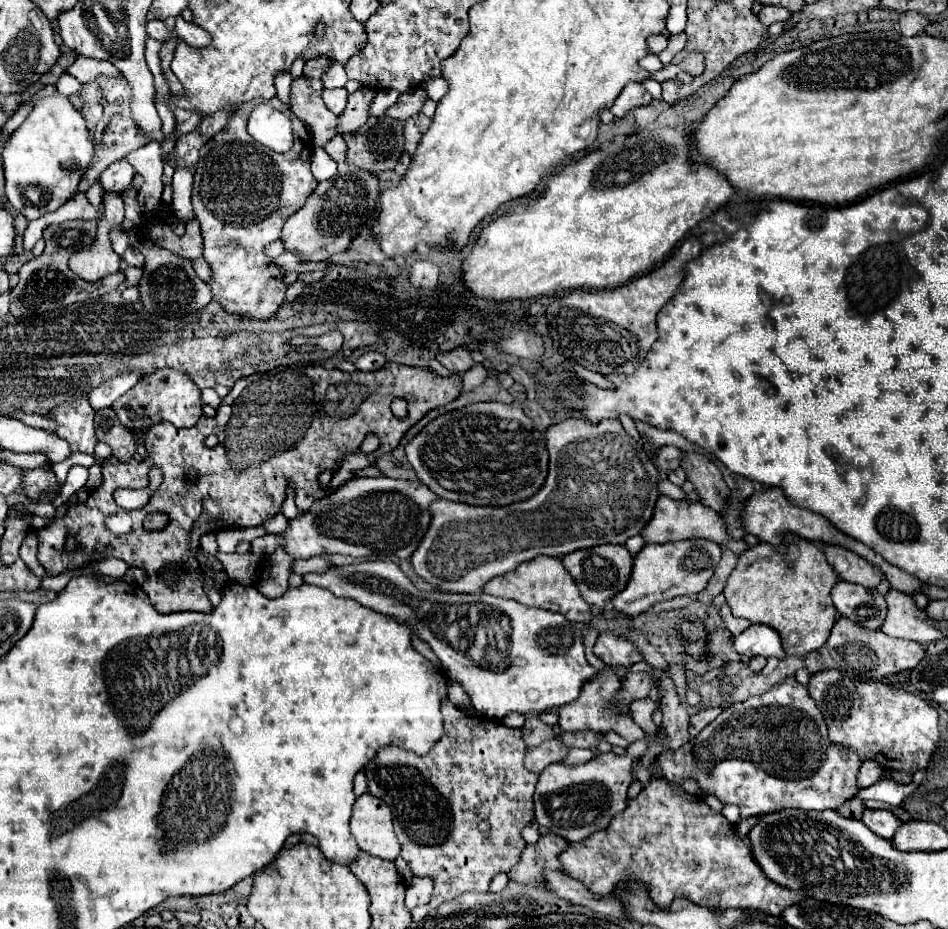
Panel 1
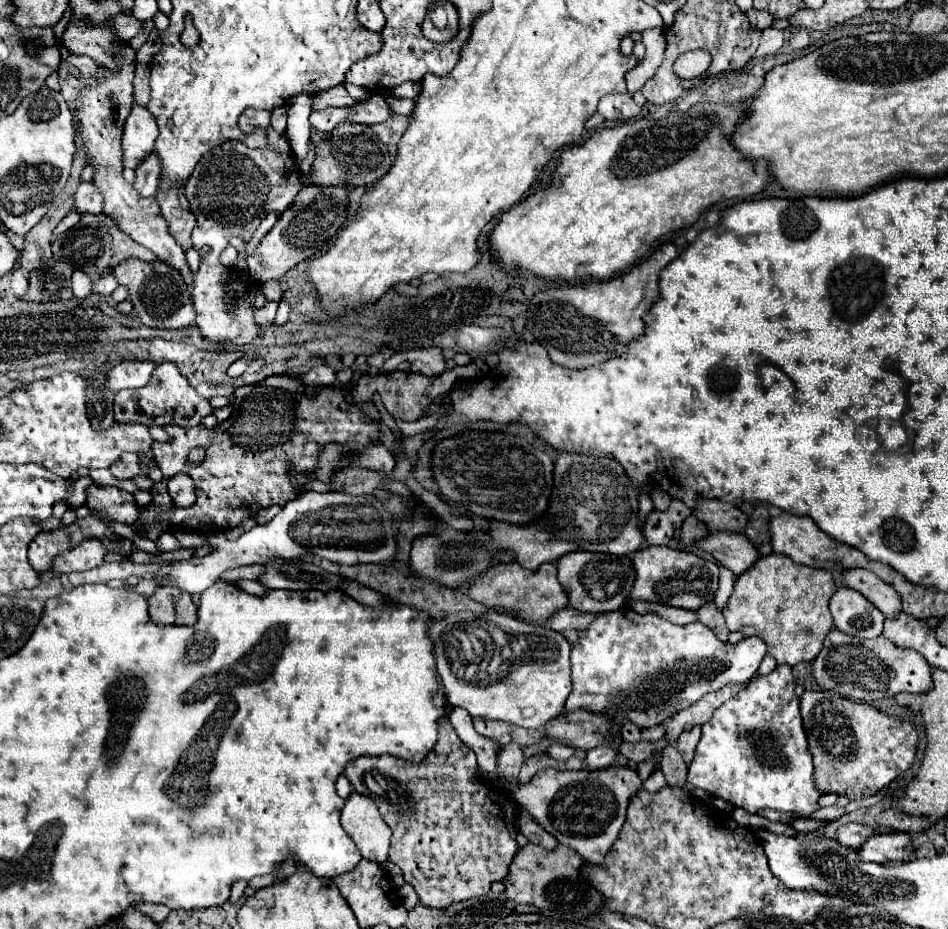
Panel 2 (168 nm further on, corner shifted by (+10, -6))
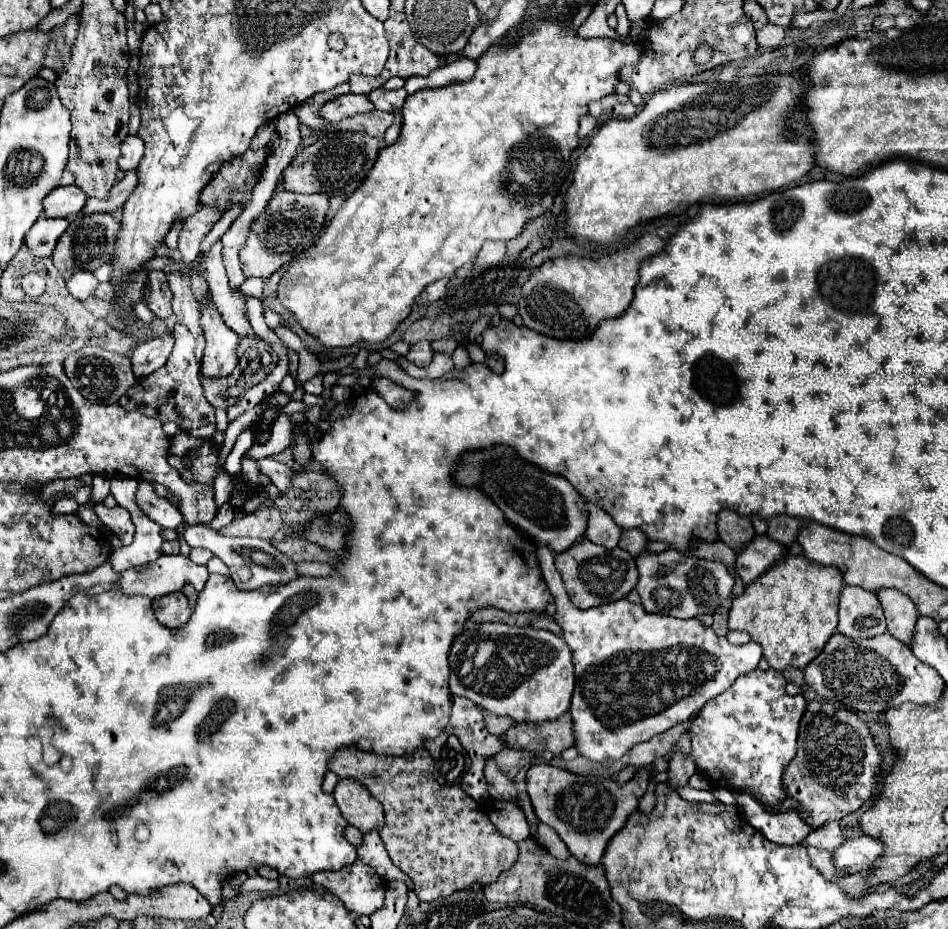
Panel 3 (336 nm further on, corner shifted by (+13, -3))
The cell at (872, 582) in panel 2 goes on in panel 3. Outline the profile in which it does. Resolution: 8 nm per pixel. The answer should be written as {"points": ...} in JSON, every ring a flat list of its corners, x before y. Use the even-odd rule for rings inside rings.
{"points":[[894,589,878,591,878,599,888,619,888,633,910,647,914,639,914,625,918,619,916,605,906,595]]}

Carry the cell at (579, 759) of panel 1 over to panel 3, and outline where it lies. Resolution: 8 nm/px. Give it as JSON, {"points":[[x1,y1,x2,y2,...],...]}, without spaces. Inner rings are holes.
{"points":[[538,545,538,559,546,585,554,595,554,619,560,627,564,627,562,633,568,647,572,649,576,675,576,689,570,705,574,723,574,747,580,755,592,761,620,759,636,743,650,741,652,737,666,733,678,723,690,721,706,705,706,701,730,689,740,675,754,671,762,659,762,647,754,641,746,645,732,645,726,637,718,637,712,627,704,627,698,619,650,615,628,599,596,605,590,609,578,609,562,587,562,577,554,567,554,553,548,547]]}

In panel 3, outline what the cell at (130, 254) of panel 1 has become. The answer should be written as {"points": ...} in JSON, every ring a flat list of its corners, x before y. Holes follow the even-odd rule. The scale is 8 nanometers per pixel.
{"points":[[76,273,66,281,66,287,72,297,76,297,78,301,84,301,86,297,92,295,94,287,98,287,98,281,92,273]]}

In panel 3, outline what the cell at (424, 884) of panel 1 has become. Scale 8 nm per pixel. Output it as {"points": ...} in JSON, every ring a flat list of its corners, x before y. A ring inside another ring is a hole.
{"points":[[376,831,364,833,364,841,356,851,358,851,358,859,362,859,366,865,370,863,370,867,374,867,385,882,392,881,392,879,402,879,410,889,414,887,410,877,406,873,402,873,392,863,386,849,384,849,384,845,382,845,382,839]]}

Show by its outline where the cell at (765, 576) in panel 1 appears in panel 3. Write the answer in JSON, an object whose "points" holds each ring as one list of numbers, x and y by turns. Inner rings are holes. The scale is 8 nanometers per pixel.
{"points":[[788,555,748,585,744,595,734,599,728,627,746,631,752,641,760,643,764,649,764,659,772,669,804,669,814,657,820,655,836,631,838,597,842,587,844,581,838,567,824,567,810,563,806,557]]}

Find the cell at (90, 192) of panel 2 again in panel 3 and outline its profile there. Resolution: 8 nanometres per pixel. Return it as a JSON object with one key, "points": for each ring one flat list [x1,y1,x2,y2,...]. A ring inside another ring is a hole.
{"points":[[76,185,66,187,54,187,44,201,44,217,76,217,86,203,86,193]]}

